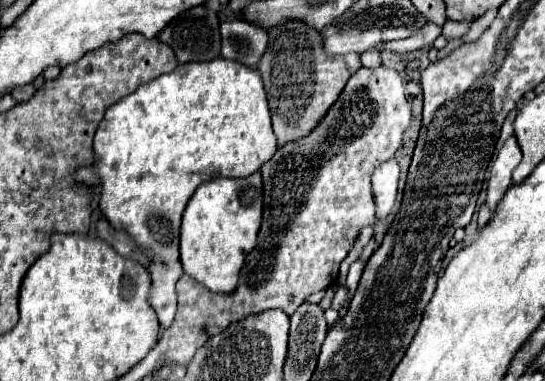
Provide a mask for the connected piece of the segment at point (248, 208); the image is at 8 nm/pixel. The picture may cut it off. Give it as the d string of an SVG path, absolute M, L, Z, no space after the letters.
M261 173L245 179L213 179L197 187L181 223L181 263L187 275L209 291L231 293L239 281L245 257L257 245L263 215Z

